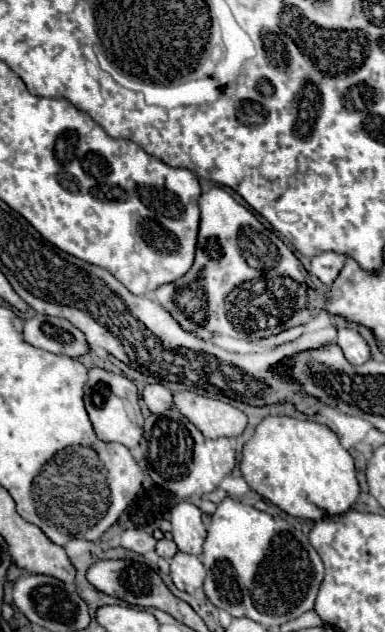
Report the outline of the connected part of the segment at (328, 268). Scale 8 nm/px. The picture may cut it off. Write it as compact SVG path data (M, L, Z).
M322 252L318 256L312 258L312 270L310 274L318 276L322 284L330 286L334 282L334 278L338 276L338 272L344 266L346 256L344 254L336 254L336 252Z

